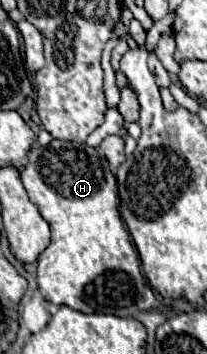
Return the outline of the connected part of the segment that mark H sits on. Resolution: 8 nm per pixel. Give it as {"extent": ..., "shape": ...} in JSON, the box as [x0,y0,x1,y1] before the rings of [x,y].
{"extent":[20,141,158,317],"shape":[[[50,141],[46,147],[34,143],[32,149],[28,151],[28,163],[24,165],[24,169],[20,171],[20,177],[22,177],[22,183],[24,183],[24,189],[28,191],[28,197],[32,203],[38,205],[40,209],[40,215],[46,219],[46,223],[50,225],[50,231],[52,231],[52,237],[50,237],[50,245],[38,255],[38,291],[42,293],[42,297],[54,305],[68,305],[70,309],[76,309],[80,313],[108,313],[108,315],[116,315],[116,317],[134,317],[138,311],[148,311],[148,309],[154,309],[158,307],[158,301],[152,293],[152,289],[146,285],[146,279],[140,271],[140,257],[138,257],[138,251],[136,247],[132,245],[130,241],[130,233],[126,231],[124,223],[122,223],[122,217],[118,213],[118,185],[116,185],[116,177],[114,173],[110,171],[108,167],[108,161],[104,159],[104,155],[100,155],[98,149],[94,147],[88,147],[88,145],[80,145],[80,147],[74,147],[70,141]]]}

